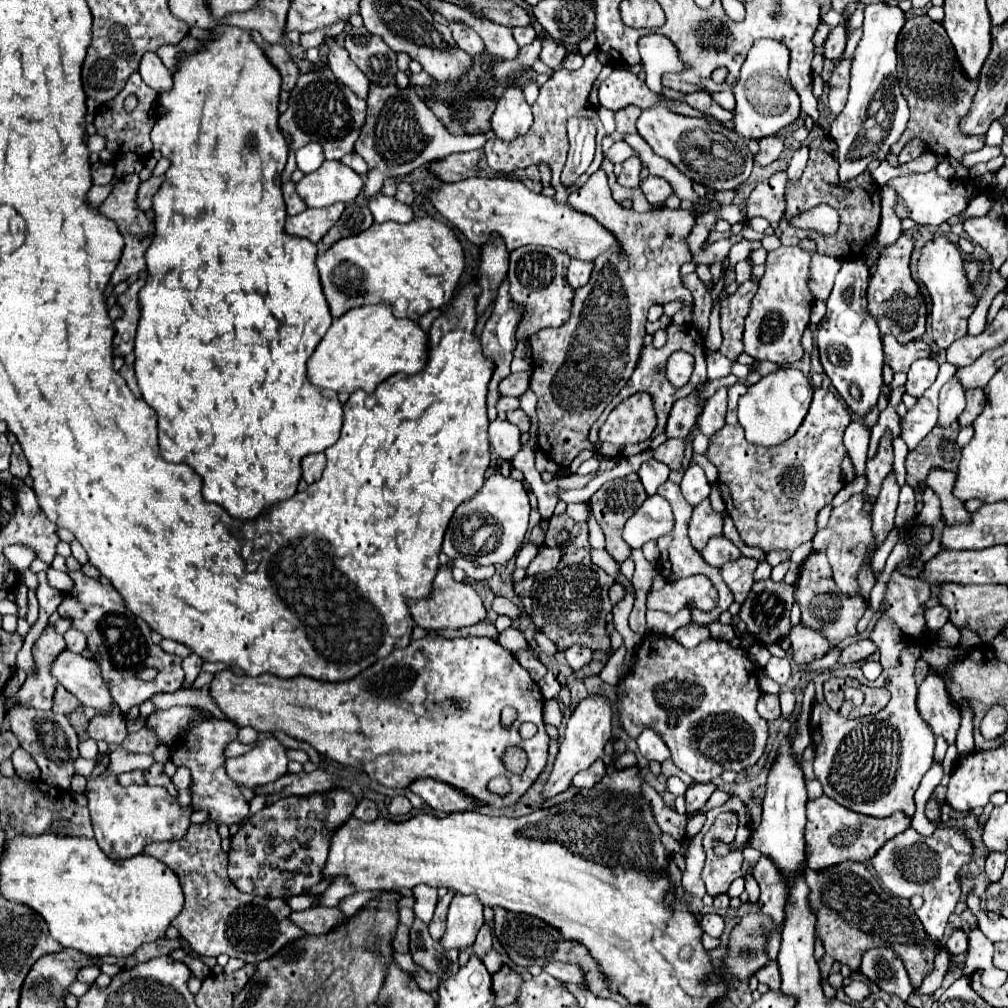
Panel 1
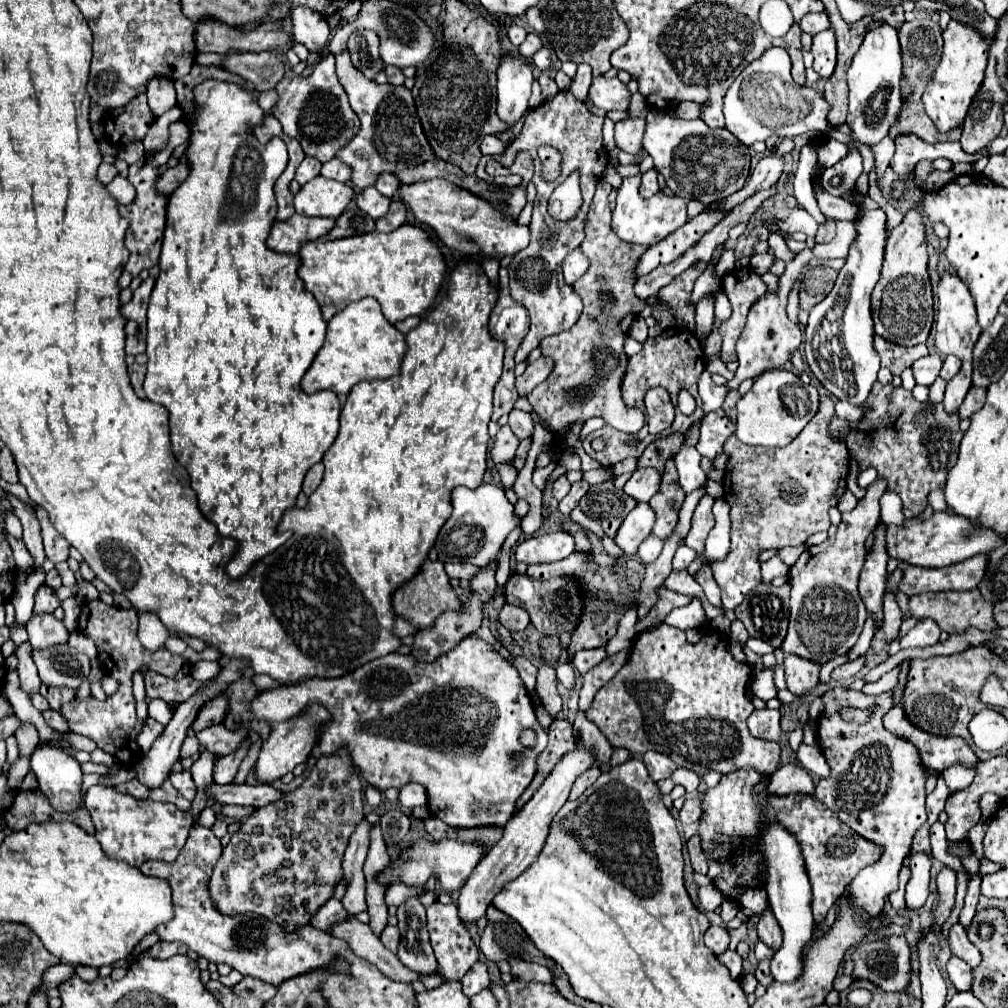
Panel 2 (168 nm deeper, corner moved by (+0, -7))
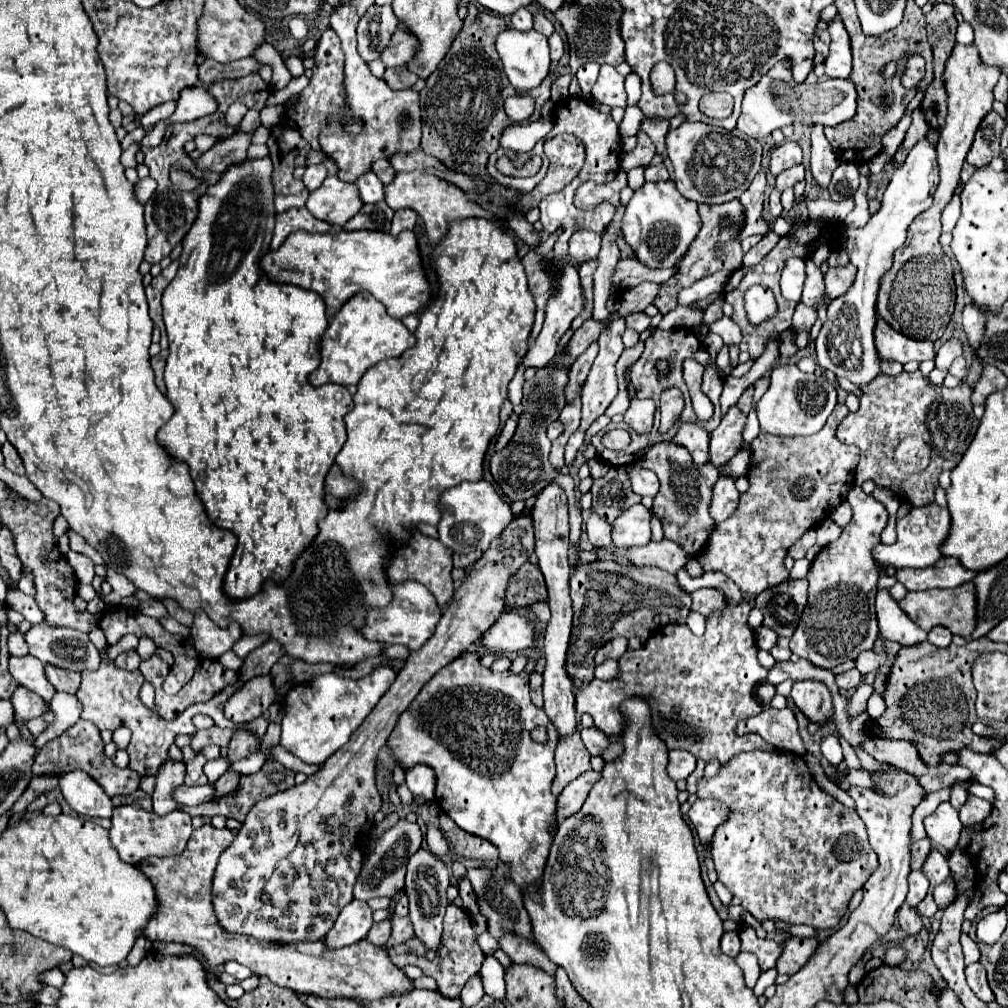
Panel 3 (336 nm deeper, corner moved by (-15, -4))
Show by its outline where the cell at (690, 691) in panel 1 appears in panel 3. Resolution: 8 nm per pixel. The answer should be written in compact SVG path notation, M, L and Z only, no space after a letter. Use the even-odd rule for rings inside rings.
M725 603L723 609L707 617L707 631L703 637L695 637L687 625L667 623L659 627L641 649L625 651L625 655L619 659L619 677L613 681L599 681L593 679L583 691L577 691L575 695L575 709L579 715L589 713L595 721L595 727L601 729L607 735L621 737L625 727L625 717L619 709L619 705L631 697L641 697L649 703L651 709L651 723L667 745L667 749L685 749L693 753L697 759L711 761L717 759L721 765L725 765L731 757L739 753L749 753L755 749L763 751L775 751L771 743L765 743L761 735L747 733L737 735L735 727L739 721L745 721L753 715L761 713L761 703L755 695L755 689L761 681L767 679L767 669L757 661L757 643L753 629L747 625L747 615L751 607L749 603L739 603L737 607Z

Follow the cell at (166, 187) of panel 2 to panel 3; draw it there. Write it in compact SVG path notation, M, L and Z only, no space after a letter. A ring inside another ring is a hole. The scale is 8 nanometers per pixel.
M235 133L229 139L215 143L195 163L203 171L223 173L227 165L243 161L247 157L247 147L249 145L251 145L251 135L247 135L247 133Z

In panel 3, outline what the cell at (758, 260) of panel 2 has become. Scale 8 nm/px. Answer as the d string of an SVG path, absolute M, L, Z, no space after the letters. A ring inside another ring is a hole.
M789 257L781 273L781 295L787 297L789 301L799 303L803 291L803 279L805 279L805 261L799 257Z

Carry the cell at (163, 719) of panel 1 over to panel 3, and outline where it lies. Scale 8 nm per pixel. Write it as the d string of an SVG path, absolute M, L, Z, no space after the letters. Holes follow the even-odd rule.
M263 675L247 681L237 693L233 693L227 699L223 713L233 723L249 723L261 717L273 701L275 701L275 689L271 677Z

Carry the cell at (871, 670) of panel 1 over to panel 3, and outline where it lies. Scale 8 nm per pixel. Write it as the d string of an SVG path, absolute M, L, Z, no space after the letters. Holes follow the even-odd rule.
M939 625L927 633L927 641L937 647L947 647L951 643L951 639L953 639L951 631L947 631L947 627L943 627L943 625Z

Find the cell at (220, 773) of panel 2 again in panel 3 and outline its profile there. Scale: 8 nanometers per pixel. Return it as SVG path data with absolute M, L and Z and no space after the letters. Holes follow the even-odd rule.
M227 769L227 771L215 781L217 795L221 797L221 795L227 795L227 793L231 793L233 789L237 789L239 777L241 777L241 773L237 773L237 771L233 771L233 769Z

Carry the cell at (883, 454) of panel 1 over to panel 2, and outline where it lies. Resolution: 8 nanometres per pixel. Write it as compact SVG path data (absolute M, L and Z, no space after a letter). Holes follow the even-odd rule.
M876 480L866 488L866 496L850 512L842 514L842 522L834 538L826 538L818 546L808 546L790 568L790 626L780 646L784 654L796 654L816 664L826 664L834 656L846 654L858 640L868 618L866 606L858 596L858 576L866 560L866 538L880 524L880 496L886 492L884 480Z

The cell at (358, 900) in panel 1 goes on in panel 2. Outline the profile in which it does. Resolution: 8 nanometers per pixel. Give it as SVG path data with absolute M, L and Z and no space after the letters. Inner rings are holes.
M396 883L388 887L385 896L385 902L388 906L398 907L408 898L417 895L417 888L414 886L406 886L403 883Z

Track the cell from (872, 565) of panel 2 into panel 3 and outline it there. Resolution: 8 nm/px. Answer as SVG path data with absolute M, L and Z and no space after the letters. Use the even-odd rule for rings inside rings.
M889 589L877 591L877 621L879 621L879 633L887 641L897 641L901 645L915 645L919 641L927 639L927 633L917 627L905 611L899 607L899 603L891 597Z

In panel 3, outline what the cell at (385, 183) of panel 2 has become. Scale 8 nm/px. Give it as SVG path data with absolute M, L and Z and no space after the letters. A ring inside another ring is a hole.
M379 159L377 163L373 163L371 171L373 171L385 185L389 185L389 183L395 179L395 169L393 169L393 165L391 165L389 159Z

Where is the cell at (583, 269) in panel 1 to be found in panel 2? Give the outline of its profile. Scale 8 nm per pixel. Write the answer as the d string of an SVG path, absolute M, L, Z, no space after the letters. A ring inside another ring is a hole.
M580 248L572 250L572 254L568 254L568 258L564 258L562 270L564 270L564 280L568 284L574 284L588 270L588 260L584 258Z

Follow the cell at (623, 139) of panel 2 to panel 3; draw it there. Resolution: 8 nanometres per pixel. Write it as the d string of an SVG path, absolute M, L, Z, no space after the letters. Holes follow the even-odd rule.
M639 131L635 137L637 137L637 147L631 153L621 157L621 167L623 169L633 169L633 167L639 167L639 165L649 165L653 155L655 155L655 145L653 145L653 141L643 131Z

